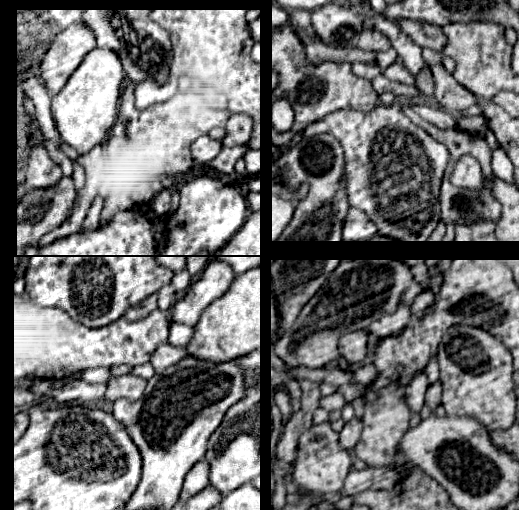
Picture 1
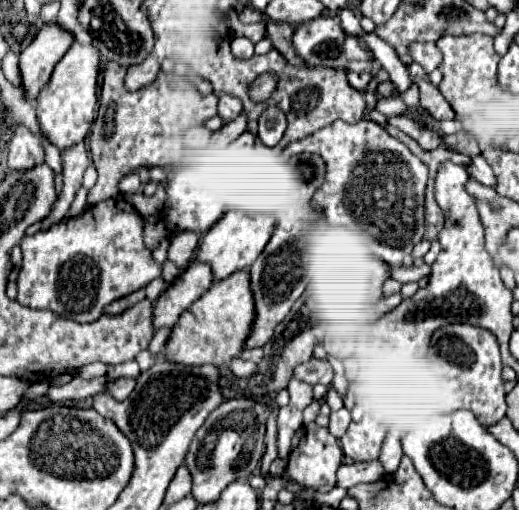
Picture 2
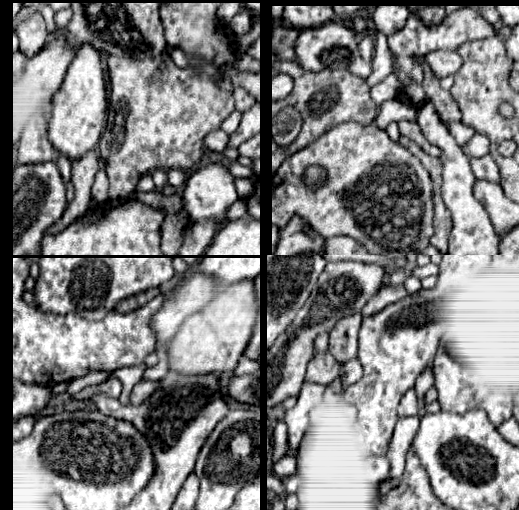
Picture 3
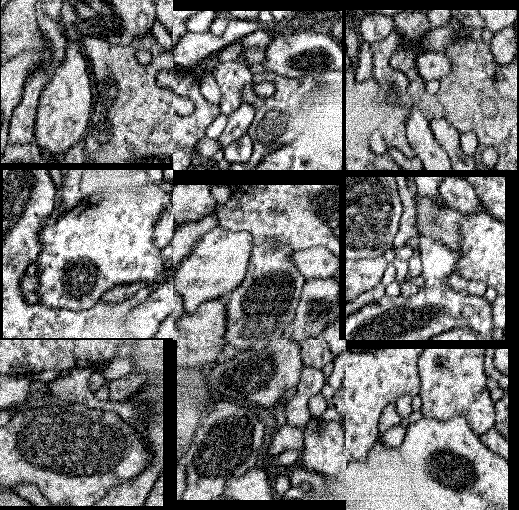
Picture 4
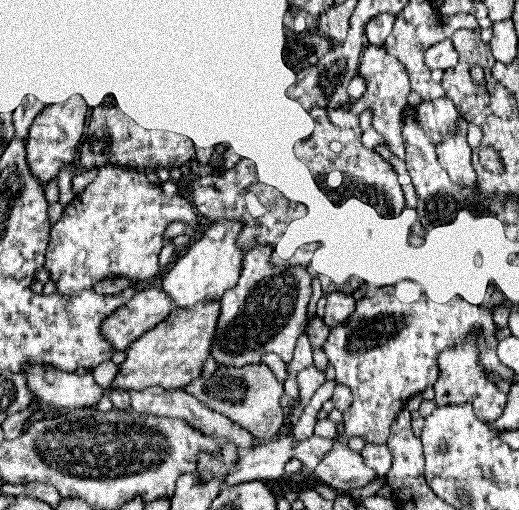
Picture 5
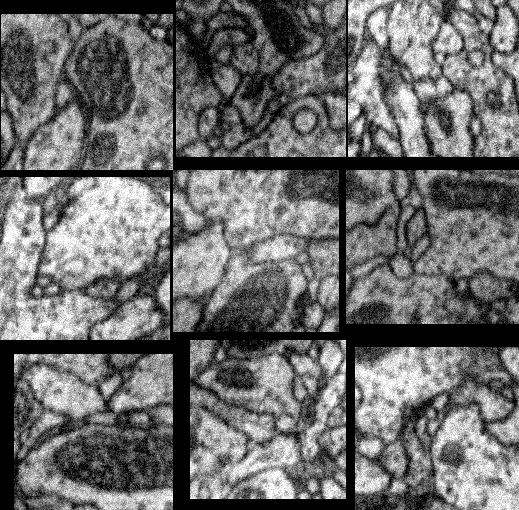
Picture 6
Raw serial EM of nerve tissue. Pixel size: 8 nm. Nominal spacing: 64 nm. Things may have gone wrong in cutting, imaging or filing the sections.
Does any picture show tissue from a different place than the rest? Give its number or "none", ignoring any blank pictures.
none

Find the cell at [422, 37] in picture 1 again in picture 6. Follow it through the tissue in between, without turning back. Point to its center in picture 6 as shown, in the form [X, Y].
[448, 40]

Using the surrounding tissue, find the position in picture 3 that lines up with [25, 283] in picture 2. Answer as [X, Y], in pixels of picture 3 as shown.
[38, 286]

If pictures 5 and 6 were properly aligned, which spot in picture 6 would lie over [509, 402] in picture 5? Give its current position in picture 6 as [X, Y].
[518, 408]

